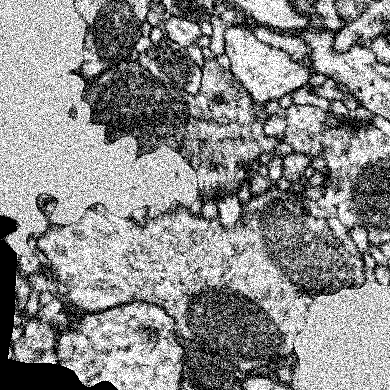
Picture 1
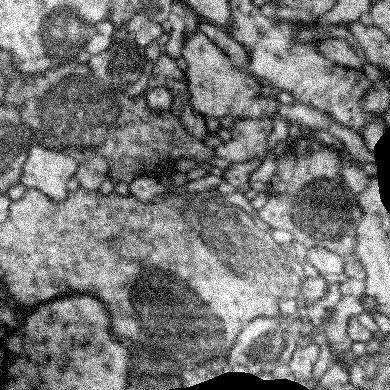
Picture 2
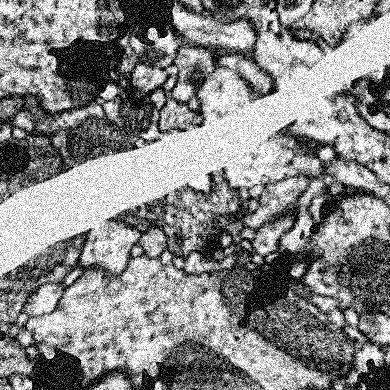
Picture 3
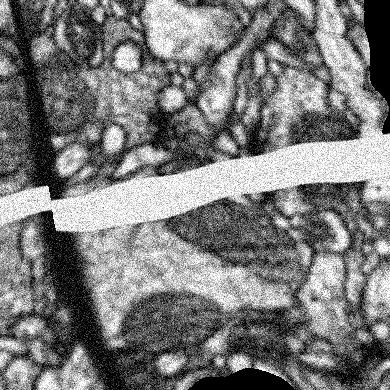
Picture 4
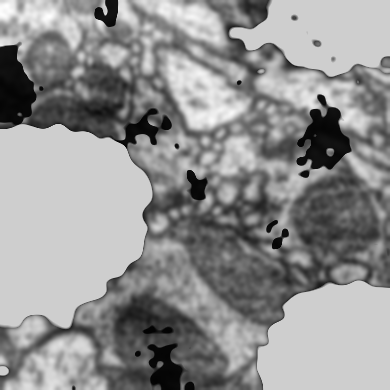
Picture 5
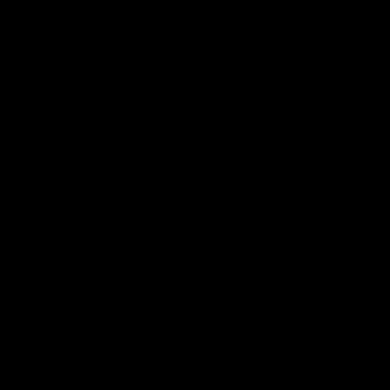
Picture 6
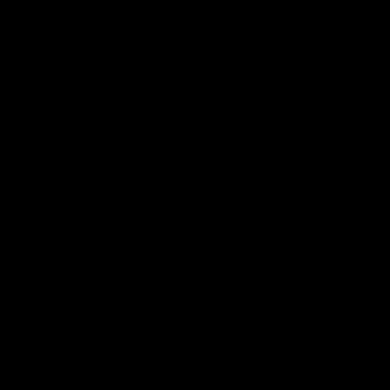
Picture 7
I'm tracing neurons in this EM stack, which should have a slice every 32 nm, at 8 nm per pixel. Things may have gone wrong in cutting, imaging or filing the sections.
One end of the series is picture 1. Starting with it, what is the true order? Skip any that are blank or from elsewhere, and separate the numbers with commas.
1, 5, 2, 3, 4

